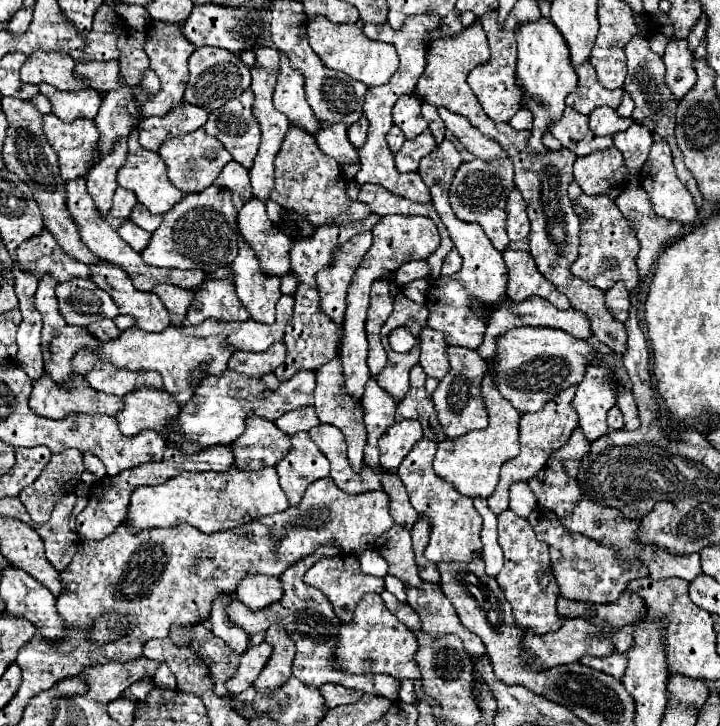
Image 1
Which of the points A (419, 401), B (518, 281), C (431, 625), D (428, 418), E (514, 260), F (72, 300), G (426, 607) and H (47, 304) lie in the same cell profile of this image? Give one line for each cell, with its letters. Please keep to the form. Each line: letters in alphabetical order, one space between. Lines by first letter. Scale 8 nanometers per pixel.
A D
B E
C G
F
H

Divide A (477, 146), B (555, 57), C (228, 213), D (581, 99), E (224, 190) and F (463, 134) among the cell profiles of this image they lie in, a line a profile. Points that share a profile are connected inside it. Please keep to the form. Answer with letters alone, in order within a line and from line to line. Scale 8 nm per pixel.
A F
B
C E
D

